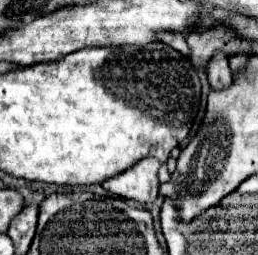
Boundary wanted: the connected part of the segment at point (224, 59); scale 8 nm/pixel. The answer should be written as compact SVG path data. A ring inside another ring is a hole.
M216 51L212 59L206 65L208 81L212 89L226 89L232 83L232 71L228 67L228 55L222 51Z

